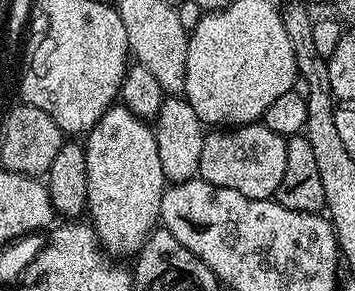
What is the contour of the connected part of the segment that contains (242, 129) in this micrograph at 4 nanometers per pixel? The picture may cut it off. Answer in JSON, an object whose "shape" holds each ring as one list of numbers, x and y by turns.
{"shape":[[263,123,217,127,204,134,203,147,200,152,198,174,200,180,211,183,215,187,227,187,231,191,239,191,239,195,247,195,247,199,270,200,276,194,283,171,287,168,286,138,275,135]]}

